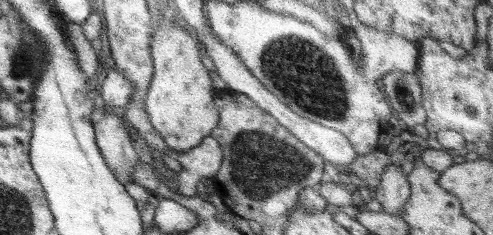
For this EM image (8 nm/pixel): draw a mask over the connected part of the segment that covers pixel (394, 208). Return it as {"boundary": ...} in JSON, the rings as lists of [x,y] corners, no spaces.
{"boundary":[[[392,163],[388,165],[376,189],[376,200],[382,205],[382,211],[390,216],[400,217],[400,209],[404,209],[410,193],[407,174],[400,166]]]}

